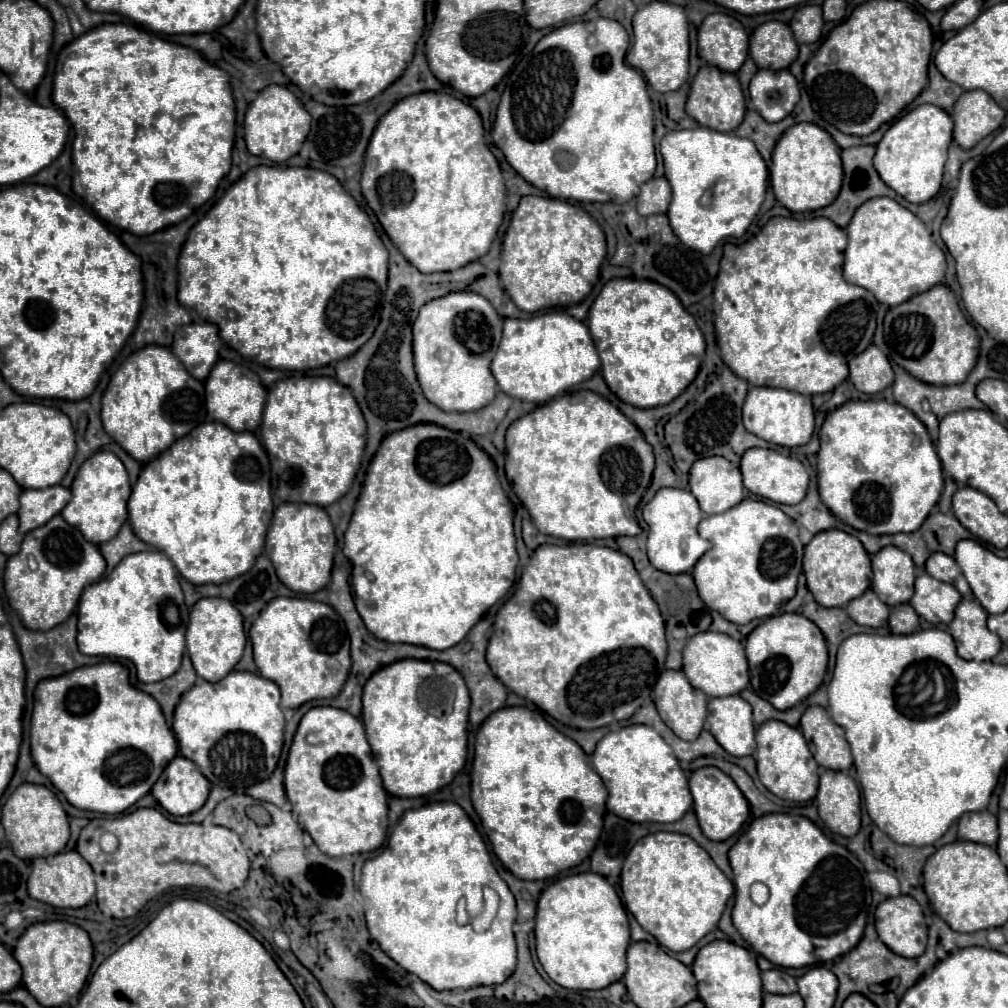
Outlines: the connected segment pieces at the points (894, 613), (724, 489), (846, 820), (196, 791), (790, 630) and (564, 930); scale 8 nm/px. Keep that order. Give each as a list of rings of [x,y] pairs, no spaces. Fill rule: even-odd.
[[[898,604],[890,610],[888,626],[890,626],[892,634],[910,634],[910,632],[918,630],[920,616],[914,612],[914,608],[910,604]]]
[[[708,456],[708,458],[696,460],[690,468],[690,480],[688,482],[690,482],[690,492],[696,496],[704,514],[726,512],[744,500],[744,486],[742,486],[740,468],[722,456]]]
[[[824,770],[816,806],[820,818],[834,834],[854,836],[860,830],[860,790],[852,776],[838,770]]]
[[[176,756],[162,772],[152,788],[152,796],[174,816],[200,810],[208,798],[210,782],[192,760]]]
[[[776,614],[756,626],[746,638],[750,684],[776,710],[788,710],[812,694],[824,680],[828,650],[820,628],[802,614]]]
[[[594,872],[576,873],[552,882],[537,902],[534,934],[536,956],[546,974],[570,990],[600,990],[618,982],[626,974],[626,948],[630,946],[628,916],[616,890],[604,876]]]

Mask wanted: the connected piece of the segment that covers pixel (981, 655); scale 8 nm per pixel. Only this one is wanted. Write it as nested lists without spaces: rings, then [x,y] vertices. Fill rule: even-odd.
[[[962,600],[956,606],[948,630],[956,640],[958,656],[966,660],[990,660],[1000,650],[1000,638],[986,628],[986,610],[976,600]]]

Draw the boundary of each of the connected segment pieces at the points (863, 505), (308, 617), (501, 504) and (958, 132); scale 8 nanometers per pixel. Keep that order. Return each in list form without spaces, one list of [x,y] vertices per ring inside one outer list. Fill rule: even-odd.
[[[848,400],[820,428],[818,492],[844,524],[868,534],[914,532],[936,506],[944,486],[942,462],[926,426],[902,404]]]
[[[274,598],[250,626],[256,674],[280,686],[280,708],[298,708],[308,700],[334,698],[350,672],[350,636],[342,616],[310,598]]]
[[[416,424],[416,426],[388,434],[382,440],[378,452],[374,454],[374,458],[370,462],[360,498],[356,502],[354,514],[352,514],[348,530],[344,534],[344,556],[354,564],[352,588],[354,588],[356,608],[358,608],[358,614],[362,616],[366,628],[376,638],[386,640],[386,642],[422,644],[422,646],[434,648],[434,650],[446,650],[446,648],[456,646],[468,634],[468,630],[482,618],[482,614],[492,604],[496,604],[514,584],[519,557],[516,554],[513,519],[514,507],[496,478],[494,462],[480,446],[474,444],[474,440],[464,438],[458,432],[452,432],[452,430],[436,426],[436,424]],[[366,572],[370,572],[374,576],[374,582],[366,580]]]
[[[982,90],[964,92],[952,110],[954,140],[970,150],[1004,122],[1006,112]]]

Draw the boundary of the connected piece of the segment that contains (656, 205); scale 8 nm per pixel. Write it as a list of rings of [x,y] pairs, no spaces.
[[[652,178],[646,184],[642,184],[642,192],[638,196],[638,212],[642,216],[652,216],[668,210],[670,204],[670,184],[666,178]]]

